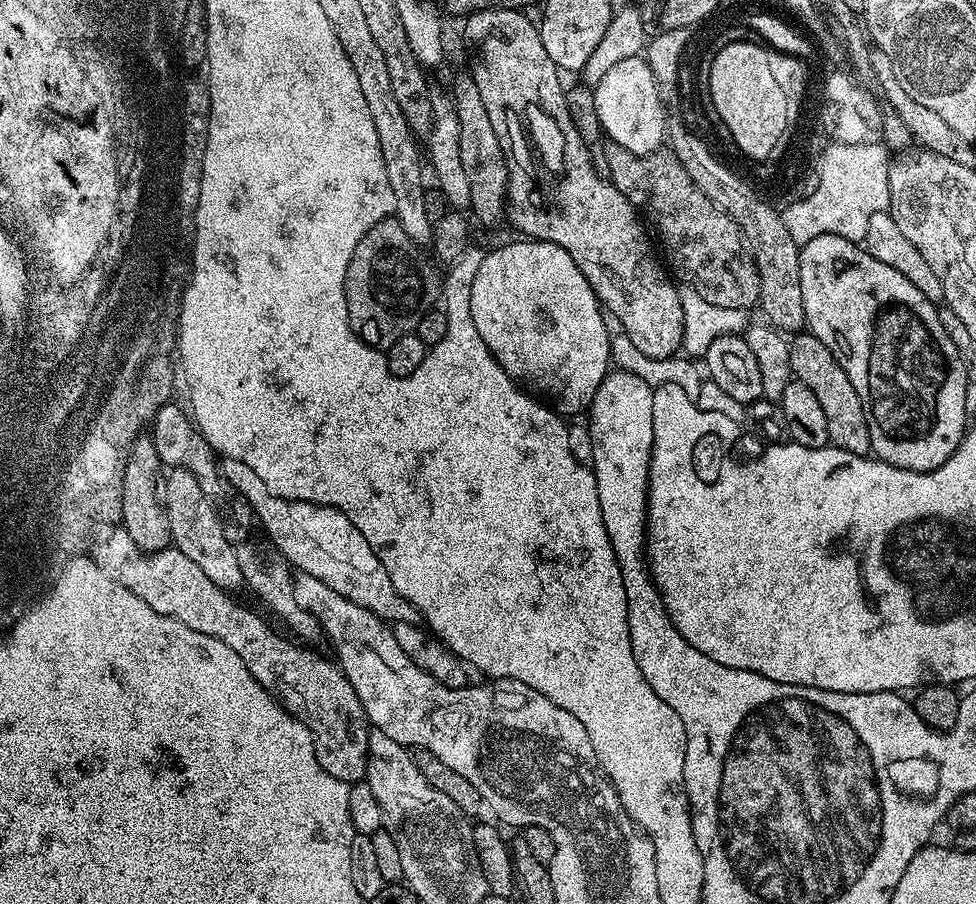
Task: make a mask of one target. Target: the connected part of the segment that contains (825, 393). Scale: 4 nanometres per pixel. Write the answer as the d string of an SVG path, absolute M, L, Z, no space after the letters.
M801 330L791 337L789 352L793 377L810 386L822 405L829 445L855 456L868 456L872 452L872 443L870 426L866 426L866 410L862 410L862 398L858 398L854 382L850 382L850 377L846 375L846 370L842 370L838 358L834 358L830 346L826 346L826 342L822 342L822 338L818 338L813 332Z

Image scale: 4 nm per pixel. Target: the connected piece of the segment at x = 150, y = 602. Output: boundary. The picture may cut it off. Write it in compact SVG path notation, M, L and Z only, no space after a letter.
M108 526L91 541L90 555L95 567L142 598L150 610L174 618L182 626L198 630L198 634L226 642L246 662L246 670L250 670L252 677L280 701L284 711L297 716L312 731L318 766L322 766L326 776L338 778L349 786L365 779L370 725L362 702L339 663L311 652L308 649L311 647L283 640L252 609L231 600L225 589L210 582L202 569L175 546L161 552L144 552L124 527Z

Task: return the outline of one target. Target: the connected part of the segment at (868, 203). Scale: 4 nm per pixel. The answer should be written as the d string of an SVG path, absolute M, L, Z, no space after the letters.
M832 142L832 151L824 159L823 180L810 200L788 211L784 218L790 238L804 243L822 234L834 234L847 240L862 242L870 218L888 210L890 182L888 181L889 149L878 144L841 144Z

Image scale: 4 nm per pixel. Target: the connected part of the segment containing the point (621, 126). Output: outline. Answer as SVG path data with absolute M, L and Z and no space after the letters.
M643 55L625 58L622 62L618 62L602 78L602 82L598 82L594 87L596 89L594 106L598 106L598 122L603 135L611 143L622 146L639 156L649 156L651 152L657 151L663 145L660 143L663 142L664 131L668 128L668 120L664 117L666 105L656 85L656 75L650 70L648 61Z

